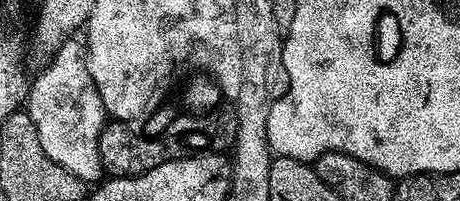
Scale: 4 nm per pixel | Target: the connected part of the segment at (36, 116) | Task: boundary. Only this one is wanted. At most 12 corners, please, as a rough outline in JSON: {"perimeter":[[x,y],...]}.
{"perimeter":[[65,39],[24,107],[44,153],[94,185],[108,116]]}

